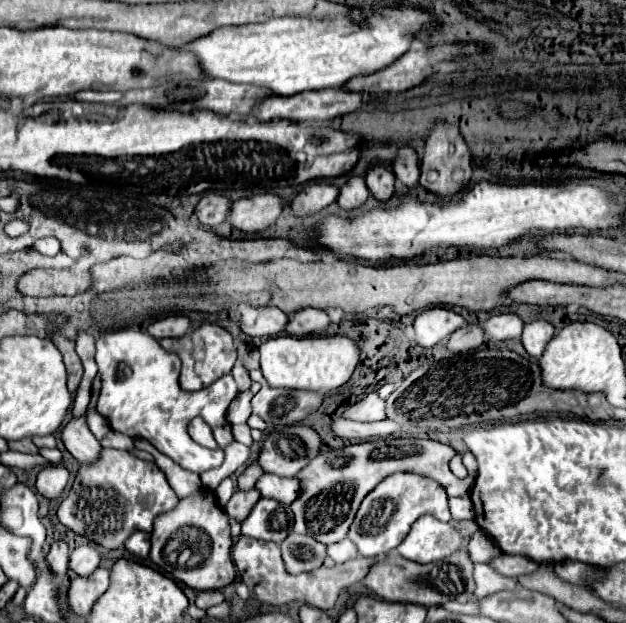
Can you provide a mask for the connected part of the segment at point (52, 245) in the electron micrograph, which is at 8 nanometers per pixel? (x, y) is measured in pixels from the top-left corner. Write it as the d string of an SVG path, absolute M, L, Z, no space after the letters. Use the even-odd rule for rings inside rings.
M44 237L44 239L38 239L32 247L34 247L38 253L48 255L48 257L54 257L56 253L60 253L60 241L58 241L56 237Z

